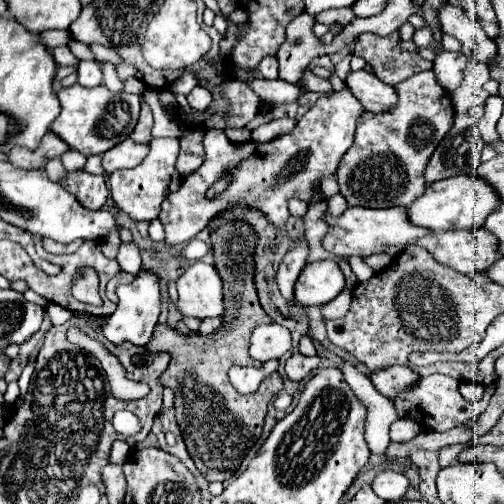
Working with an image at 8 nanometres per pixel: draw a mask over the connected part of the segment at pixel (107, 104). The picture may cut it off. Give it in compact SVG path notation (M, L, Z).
M74 84L70 88L58 90L58 98L62 104L62 112L52 122L50 130L58 134L70 148L78 150L84 156L104 154L106 150L114 148L132 134L138 122L140 100L138 96L128 92L118 94L118 92L110 92L106 86L82 88L80 84Z

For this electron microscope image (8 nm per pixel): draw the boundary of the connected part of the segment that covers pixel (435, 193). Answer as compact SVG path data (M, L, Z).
M454 176L448 180L438 180L436 184L430 184L426 192L416 198L406 210L408 218L416 226L430 228L432 232L442 232L442 230L468 230L468 228L480 228L484 226L486 216L502 204L498 192L486 182L478 180L474 176Z

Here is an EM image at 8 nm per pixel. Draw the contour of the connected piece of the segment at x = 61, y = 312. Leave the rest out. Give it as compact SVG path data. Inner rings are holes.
M52 302L44 310L46 310L46 314L48 314L52 324L64 324L64 322L68 322L72 318L70 310L66 310L66 308L58 306L58 304L52 304Z

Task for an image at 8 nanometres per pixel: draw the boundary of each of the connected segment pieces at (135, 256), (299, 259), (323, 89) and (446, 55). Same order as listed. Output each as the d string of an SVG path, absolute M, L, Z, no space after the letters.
M136 242L122 244L120 250L118 250L118 256L116 256L116 262L120 264L120 268L122 268L124 272L130 272L130 274L140 272L140 268L142 268L142 258L140 258L140 250L138 250Z
M300 242L296 248L292 248L286 256L284 256L284 260L282 260L282 264L280 264L280 268L278 268L278 286L280 286L280 292L282 292L282 296L292 304L294 302L294 296L292 296L292 292L294 292L294 284L296 284L296 280L298 280L298 276L300 276L300 272L302 272L302 268L306 266L306 256L308 256L308 244L306 242Z
M308 68L302 72L302 84L304 84L304 88L306 88L306 90L310 90L310 92L320 92L320 94L332 92L330 82L328 82L328 80L324 80L324 78L314 76Z
M438 50L434 52L434 72L438 76L438 82L442 88L448 92L456 90L462 82L464 76L464 66L466 66L466 56L462 52L448 52L448 50Z

